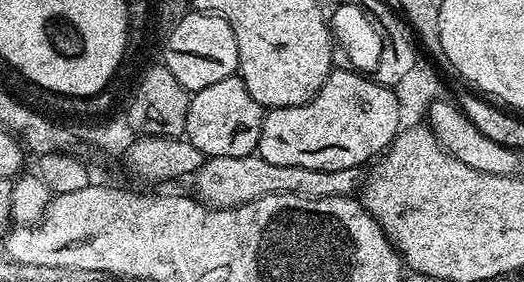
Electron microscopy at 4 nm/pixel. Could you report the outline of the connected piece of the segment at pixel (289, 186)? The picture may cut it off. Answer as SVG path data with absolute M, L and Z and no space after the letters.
M257 153L248 156L220 156L206 158L202 167L192 175L193 193L199 202L215 210L227 210L248 204L252 200L260 200L260 196L287 194L288 196L304 196L308 200L324 200L328 196L357 195L364 181L363 171L359 168L340 168L339 170L317 170L316 168L295 168L293 164L268 164L268 160L258 157Z

